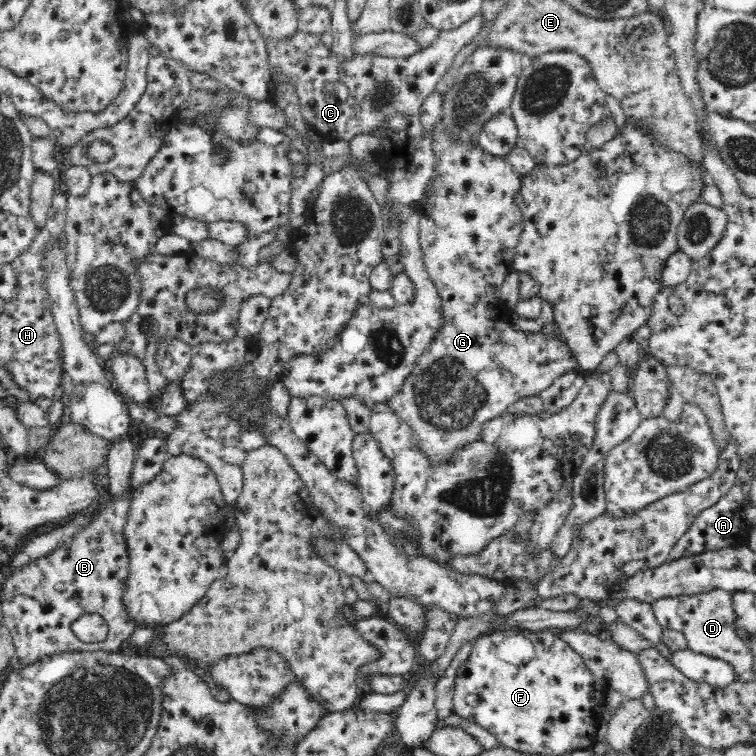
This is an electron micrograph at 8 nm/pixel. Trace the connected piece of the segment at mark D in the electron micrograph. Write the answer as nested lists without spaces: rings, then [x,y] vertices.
[[[715,588],[696,594],[684,594],[681,599],[652,604],[652,608],[662,628],[684,632],[686,648],[725,660],[734,669],[736,675],[753,671],[754,655],[737,630],[737,616],[730,591]]]

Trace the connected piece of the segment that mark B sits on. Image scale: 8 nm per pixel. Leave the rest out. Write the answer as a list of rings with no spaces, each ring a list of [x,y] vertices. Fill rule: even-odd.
[[[131,491],[121,492],[119,495],[114,495],[107,497],[103,504],[99,505],[97,508],[97,513],[93,511],[93,515],[79,528],[78,531],[68,542],[58,545],[53,551],[50,551],[47,555],[40,555],[39,557],[29,560],[26,564],[23,564],[19,569],[16,569],[12,574],[8,574],[5,580],[2,582],[2,606],[3,606],[3,621],[6,627],[10,629],[10,634],[12,635],[12,642],[14,643],[16,664],[30,665],[36,662],[42,657],[47,657],[59,652],[66,651],[106,651],[109,652],[127,652],[130,649],[130,643],[134,637],[134,630],[136,623],[133,623],[123,611],[120,606],[121,600],[121,586],[125,581],[125,576],[128,572],[128,549],[125,543],[125,538],[123,535],[124,525],[127,523],[129,508],[131,505]],[[84,613],[96,613],[99,614],[100,619],[104,622],[107,628],[107,634],[98,643],[84,643],[71,629],[71,624],[75,620],[78,620],[80,616]]]

